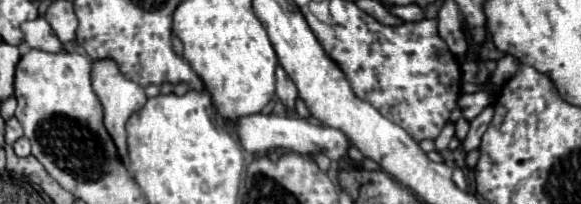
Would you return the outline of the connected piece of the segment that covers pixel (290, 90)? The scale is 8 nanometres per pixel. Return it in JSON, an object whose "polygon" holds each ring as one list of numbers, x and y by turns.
{"polygon":[[277,67,277,97,287,109,295,109,295,101,299,97,295,83,287,77,287,73,281,67]]}

